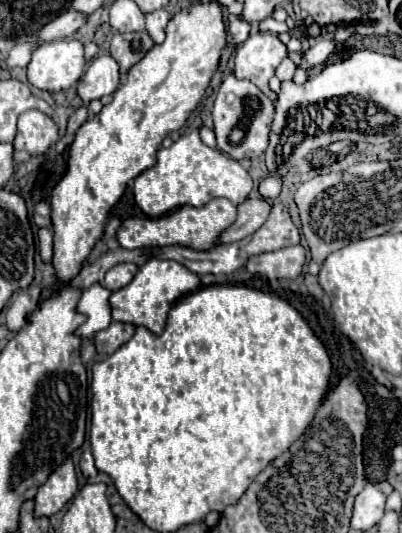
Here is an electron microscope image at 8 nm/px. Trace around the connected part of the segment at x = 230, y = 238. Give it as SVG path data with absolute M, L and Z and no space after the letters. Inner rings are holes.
M248 197L238 205L238 219L236 223L226 229L220 237L220 243L234 243L248 235L252 235L270 215L270 203L262 197Z

